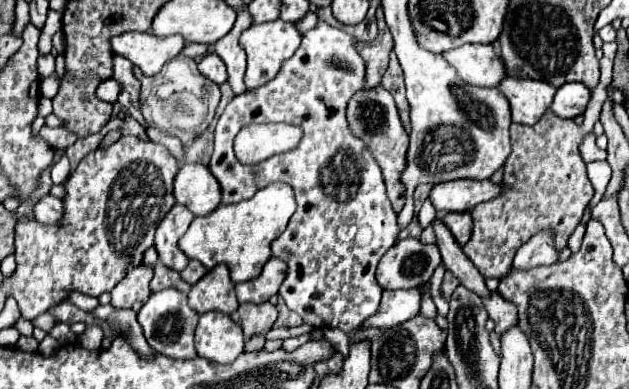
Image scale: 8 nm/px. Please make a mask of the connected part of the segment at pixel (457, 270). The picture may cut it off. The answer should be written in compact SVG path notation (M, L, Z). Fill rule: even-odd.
M437 217L433 221L433 231L437 237L437 247L441 251L443 257L443 265L461 281L461 285L465 285L469 291L477 293L479 297L489 297L489 289L485 285L485 277L481 277L481 273L477 273L477 269L473 269L473 261L469 261L469 257L465 257L465 253L461 253L461 245L457 245L457 241L453 241L453 233L449 233L449 229L445 229L441 217Z

